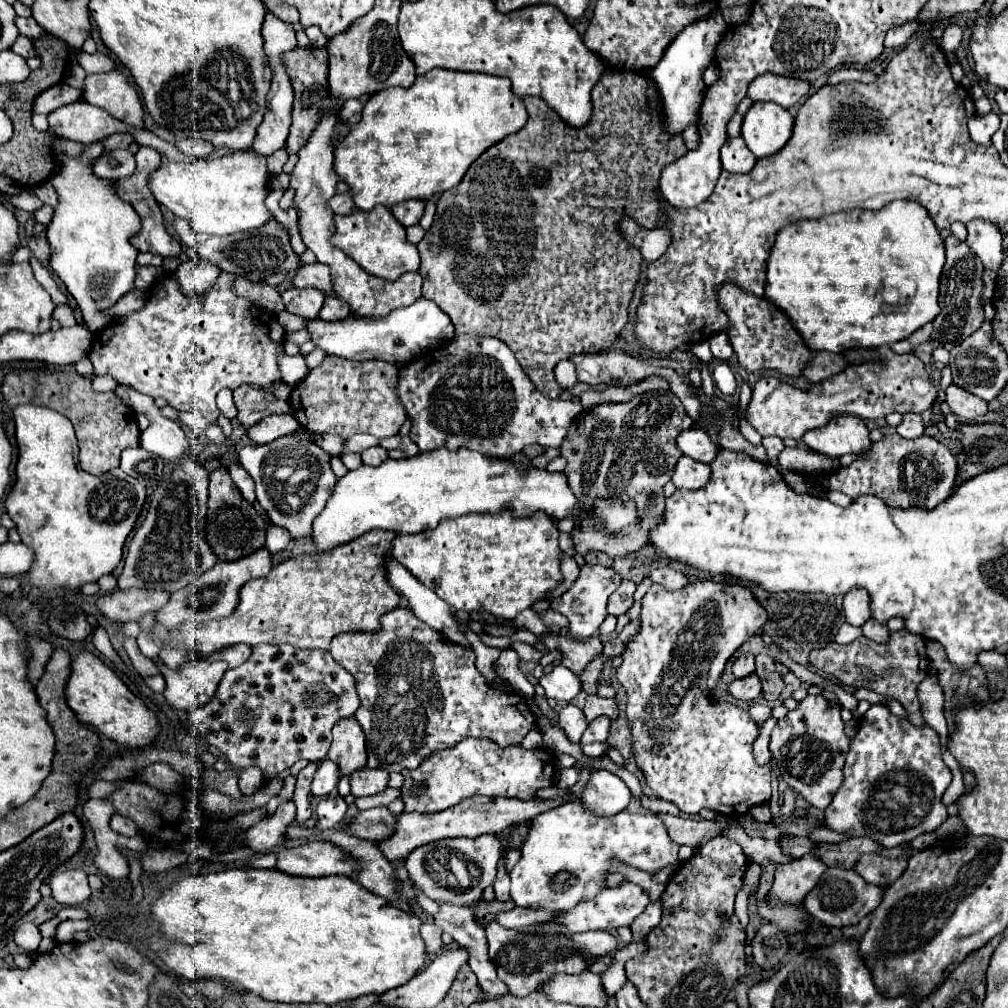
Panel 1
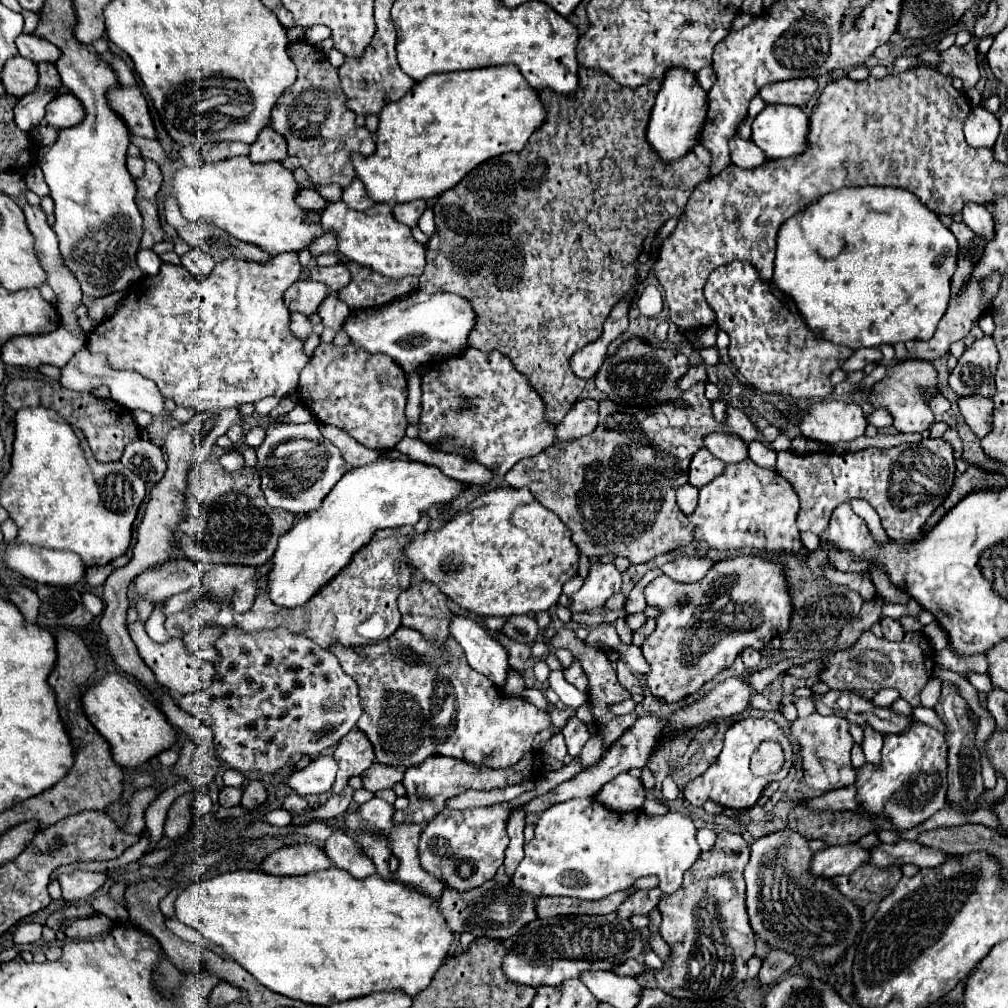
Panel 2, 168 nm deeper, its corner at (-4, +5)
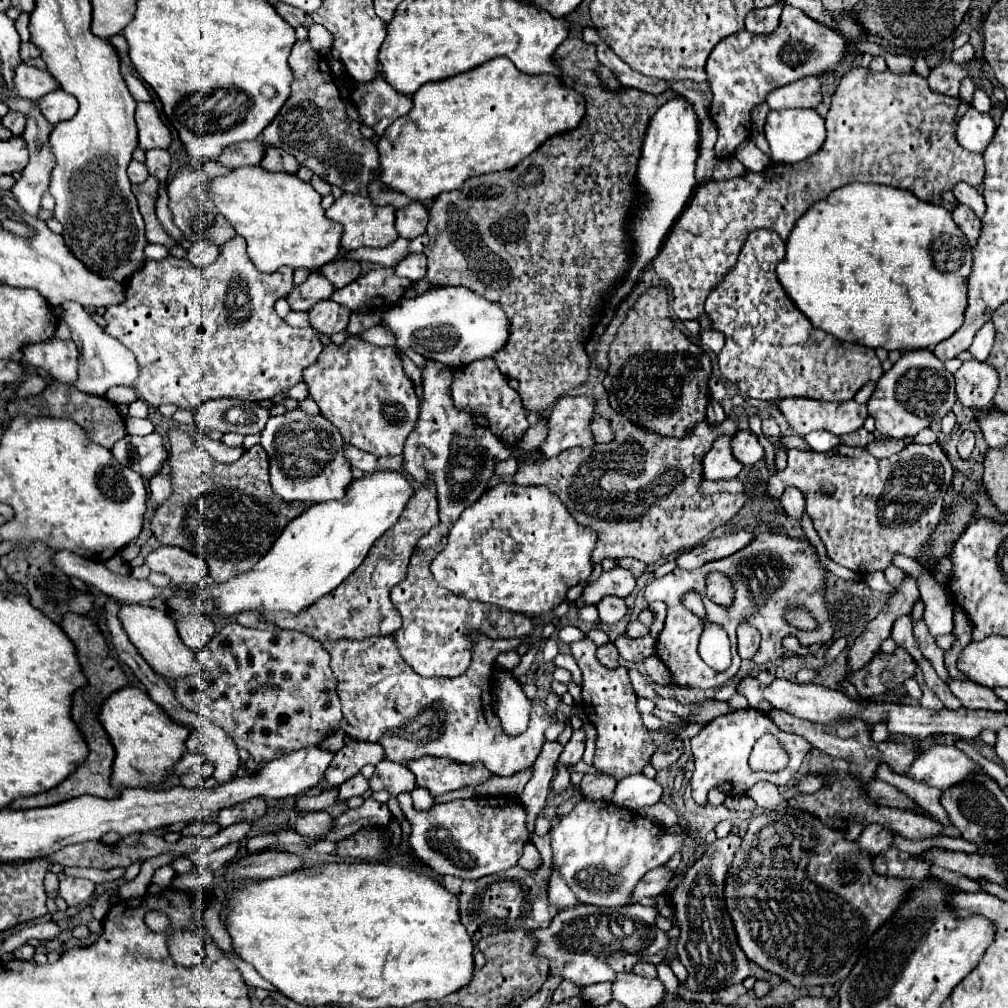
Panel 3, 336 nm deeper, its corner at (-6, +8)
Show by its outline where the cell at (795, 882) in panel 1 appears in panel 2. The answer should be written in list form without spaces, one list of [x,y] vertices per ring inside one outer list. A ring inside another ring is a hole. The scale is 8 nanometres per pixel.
[[[857,844],[847,846],[827,846],[813,854],[809,872],[819,878],[833,878],[841,874],[851,874],[867,860],[867,850]]]

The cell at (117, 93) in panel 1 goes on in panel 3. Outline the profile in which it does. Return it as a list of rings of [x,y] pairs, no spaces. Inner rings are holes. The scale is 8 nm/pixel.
[[[137,103],[135,111],[135,123],[137,123],[137,135],[139,135],[139,149],[167,149],[171,143],[169,129],[163,125],[157,109],[153,103]]]

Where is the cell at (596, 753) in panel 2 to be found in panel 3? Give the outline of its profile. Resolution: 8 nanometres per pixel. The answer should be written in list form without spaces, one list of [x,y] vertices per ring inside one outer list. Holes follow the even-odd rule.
[[[585,775],[581,781],[581,791],[585,797],[589,799],[607,799],[613,797],[613,789],[617,787],[617,781],[613,781],[613,777],[607,775]]]

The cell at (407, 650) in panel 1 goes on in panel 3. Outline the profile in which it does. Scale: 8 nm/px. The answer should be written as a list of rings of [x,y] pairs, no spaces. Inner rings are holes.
[[[481,633],[473,635],[475,651],[473,661],[467,673],[453,677],[453,679],[437,679],[437,677],[421,677],[401,659],[395,639],[393,637],[369,637],[365,641],[323,641],[321,647],[331,655],[331,669],[337,677],[337,695],[341,697],[341,711],[343,712],[342,728],[351,739],[357,741],[373,741],[383,745],[385,759],[397,763],[409,763],[417,757],[451,757],[459,763],[475,763],[481,761],[493,775],[497,777],[511,777],[529,769],[541,753],[545,743],[543,733],[551,725],[551,717],[545,713],[545,707],[535,703],[531,709],[531,723],[529,729],[519,737],[509,737],[503,733],[499,719],[493,711],[493,697],[491,697],[491,675],[493,675],[493,661],[501,651],[508,651],[519,647],[527,636],[519,639],[489,639]]]

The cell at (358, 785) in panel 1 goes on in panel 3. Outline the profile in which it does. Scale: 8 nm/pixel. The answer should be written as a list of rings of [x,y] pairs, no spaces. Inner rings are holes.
[[[381,761],[375,765],[375,773],[369,779],[371,791],[389,791],[391,795],[399,795],[403,791],[413,791],[415,789],[415,777],[413,773],[403,765],[403,763],[391,763],[391,761]]]

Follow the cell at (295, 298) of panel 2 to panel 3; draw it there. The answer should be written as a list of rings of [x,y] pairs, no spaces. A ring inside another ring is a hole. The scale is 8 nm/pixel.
[[[315,271],[307,277],[307,281],[303,285],[295,287],[289,293],[287,301],[289,301],[293,311],[309,311],[315,303],[331,299],[333,291],[335,291],[335,287],[321,273]]]

